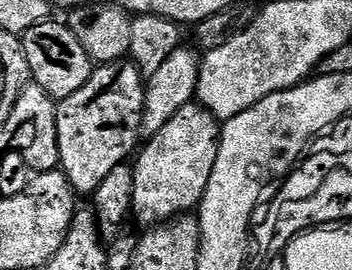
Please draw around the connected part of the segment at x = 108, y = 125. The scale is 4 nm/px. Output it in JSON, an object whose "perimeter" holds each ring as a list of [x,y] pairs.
{"perimeter":[[[127,58],[98,65],[77,94],[58,101],[55,113],[59,168],[80,197],[94,197],[97,186],[105,182],[113,166],[124,163],[127,155],[140,147],[144,110],[145,77]]]}

